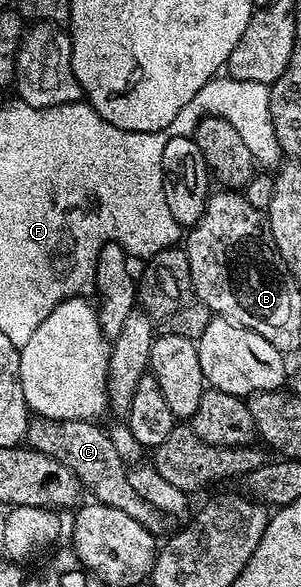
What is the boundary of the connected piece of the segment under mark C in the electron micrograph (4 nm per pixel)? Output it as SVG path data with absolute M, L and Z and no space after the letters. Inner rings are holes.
M33 417L29 420L25 438L32 450L43 453L47 457L55 457L55 461L59 461L65 466L77 479L78 484L84 490L86 487L93 494L90 496L96 502L127 513L127 517L139 521L139 525L143 525L143 529L147 529L154 537L164 536L170 530L170 516L164 515L153 505L147 505L147 501L143 501L143 497L139 497L139 493L135 493L135 489L131 489L127 464L119 457L115 445L111 445L110 432L97 426L101 425L86 419L59 421L58 419Z

